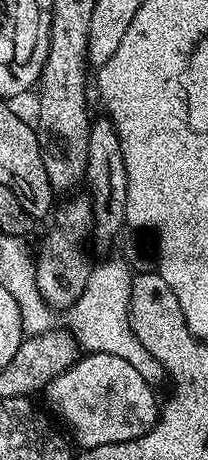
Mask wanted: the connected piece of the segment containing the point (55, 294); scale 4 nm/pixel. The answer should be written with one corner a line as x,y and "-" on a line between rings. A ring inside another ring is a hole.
82,194
82,196
73,196
70,195
68,198
70,200
60,201
59,207
52,213
51,221
53,220
53,225
49,228
49,233
41,240
41,249
38,247
35,252
35,259
37,265
35,266
35,282
39,286
39,294
43,294
43,298
49,303
50,308
54,310
68,310
72,307
74,302
83,294
84,286
87,284
88,276
91,271
91,261
89,262
89,248
91,249
91,233
93,230
93,201
88,195

